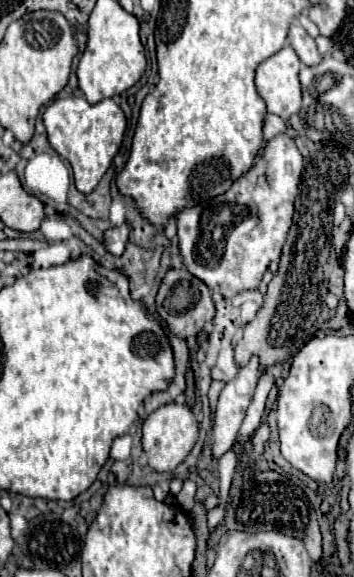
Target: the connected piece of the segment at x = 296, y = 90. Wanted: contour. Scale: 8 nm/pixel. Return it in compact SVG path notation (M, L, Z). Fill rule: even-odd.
M285 45L279 53L263 61L255 73L257 93L267 103L267 111L285 121L301 111L299 67L297 53Z

